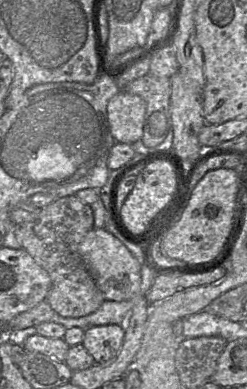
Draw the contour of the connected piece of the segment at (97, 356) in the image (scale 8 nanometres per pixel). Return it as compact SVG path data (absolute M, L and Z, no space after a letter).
M108 324L84 330L82 345L95 364L110 364L119 355L124 338L125 324Z

